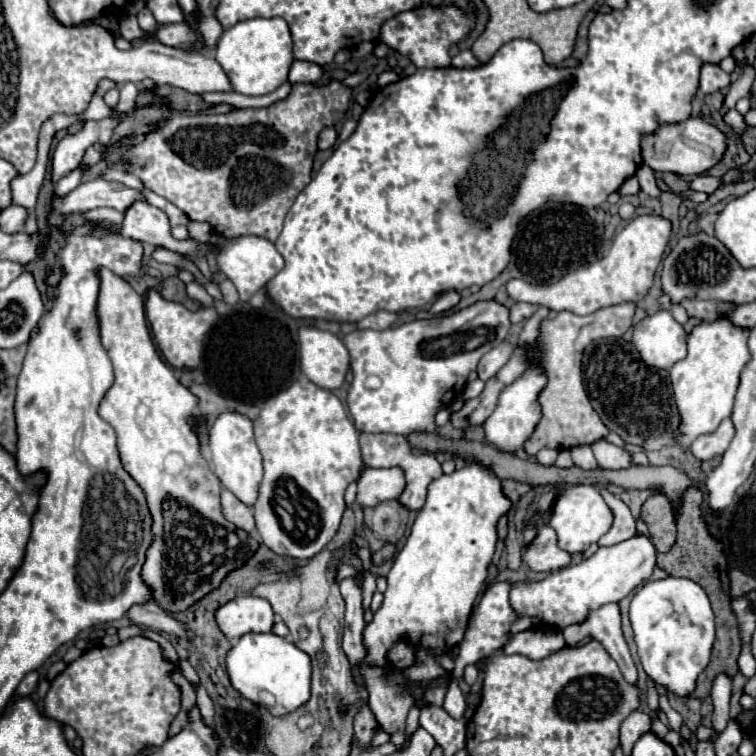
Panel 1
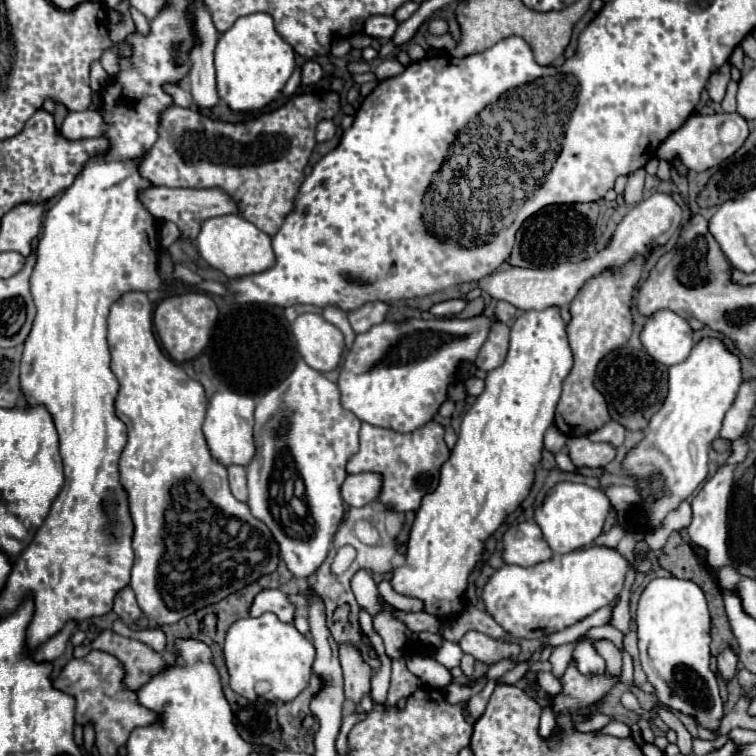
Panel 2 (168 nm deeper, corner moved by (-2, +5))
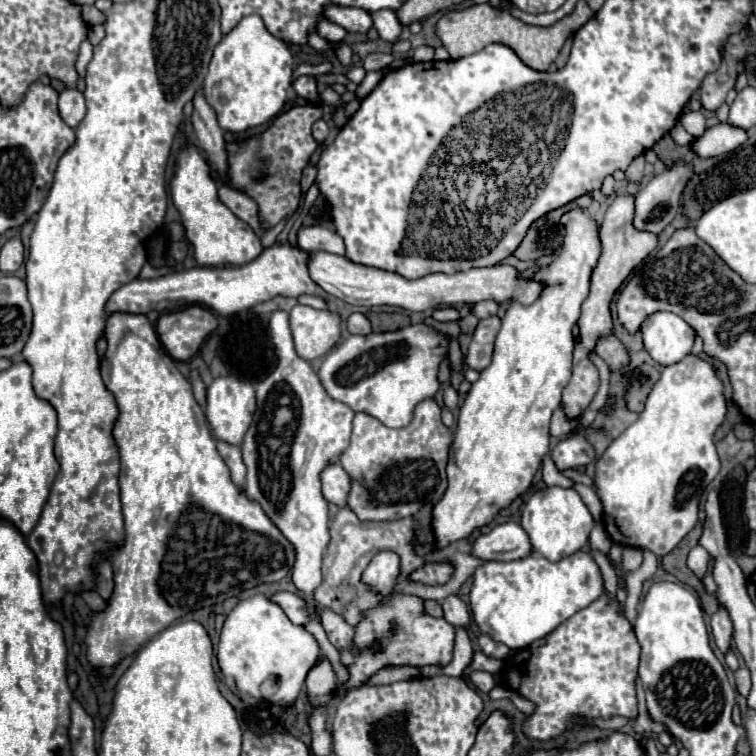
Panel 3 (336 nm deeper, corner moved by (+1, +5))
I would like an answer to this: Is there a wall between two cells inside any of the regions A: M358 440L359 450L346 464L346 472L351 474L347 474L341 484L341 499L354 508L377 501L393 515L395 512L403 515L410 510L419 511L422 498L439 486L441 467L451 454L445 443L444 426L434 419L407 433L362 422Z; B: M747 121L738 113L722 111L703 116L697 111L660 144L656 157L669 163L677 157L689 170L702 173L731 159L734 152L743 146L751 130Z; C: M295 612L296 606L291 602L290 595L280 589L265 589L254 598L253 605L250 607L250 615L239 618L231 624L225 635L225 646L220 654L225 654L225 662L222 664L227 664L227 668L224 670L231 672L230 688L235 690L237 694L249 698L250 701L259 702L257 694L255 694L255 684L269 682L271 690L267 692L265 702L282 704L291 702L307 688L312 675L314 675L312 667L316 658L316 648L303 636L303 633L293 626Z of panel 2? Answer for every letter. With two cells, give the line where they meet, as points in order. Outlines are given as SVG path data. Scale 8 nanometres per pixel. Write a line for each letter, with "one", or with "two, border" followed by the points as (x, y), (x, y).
A: two, border (351, 474), (360, 471), (373, 471), (380, 477), (380, 489), (376, 500)
B: one
C: two, border (249, 615), (256, 616), (265, 611), (272, 611), (282, 621), (291, 623)

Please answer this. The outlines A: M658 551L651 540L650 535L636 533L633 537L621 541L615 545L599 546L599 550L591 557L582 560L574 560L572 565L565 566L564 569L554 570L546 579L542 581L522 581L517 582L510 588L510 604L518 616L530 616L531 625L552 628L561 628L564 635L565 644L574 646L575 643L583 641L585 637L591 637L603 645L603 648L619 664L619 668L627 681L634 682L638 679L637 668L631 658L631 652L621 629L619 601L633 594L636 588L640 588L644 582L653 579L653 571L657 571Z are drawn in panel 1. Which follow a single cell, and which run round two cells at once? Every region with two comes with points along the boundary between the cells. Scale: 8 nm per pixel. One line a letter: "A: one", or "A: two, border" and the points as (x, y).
A: two, border (617, 603), (611, 601), (602, 604), (594, 608), (582, 620), (568, 624), (562, 630)

